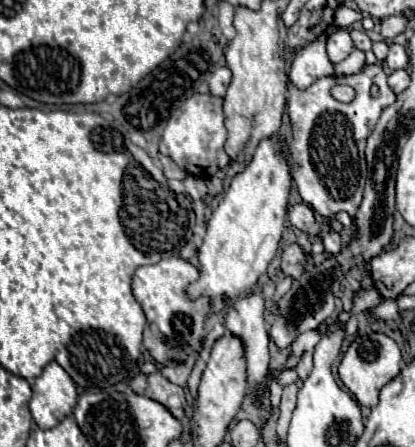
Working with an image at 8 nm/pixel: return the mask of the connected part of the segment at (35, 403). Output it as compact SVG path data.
M48 363L32 387L32 419L38 427L50 429L72 413L76 397L76 385L70 375L58 363Z

